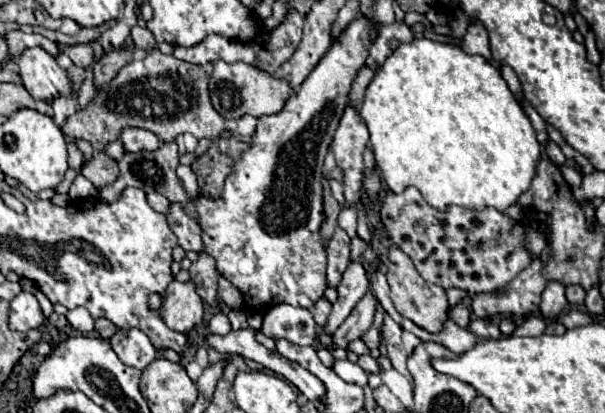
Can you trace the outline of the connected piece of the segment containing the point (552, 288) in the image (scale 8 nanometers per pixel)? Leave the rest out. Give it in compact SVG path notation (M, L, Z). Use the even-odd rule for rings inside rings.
M548 281L544 293L542 293L542 303L540 311L544 319L556 319L560 311L566 307L566 285L560 281Z

